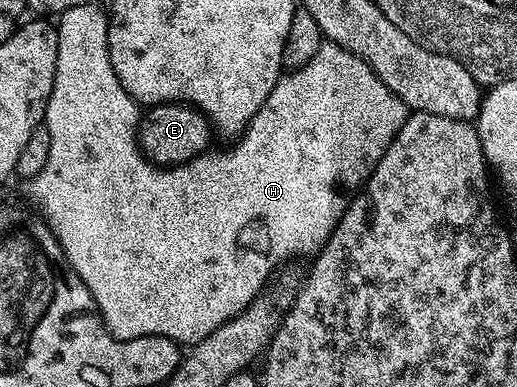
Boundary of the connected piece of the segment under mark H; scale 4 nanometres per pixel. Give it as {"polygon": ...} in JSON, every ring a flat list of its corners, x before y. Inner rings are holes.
{"polygon":[[62,26,57,27,59,38,59,50,56,56,55,82,52,84,51,96,47,102,44,125,48,128,48,140,52,140,52,144,48,147,48,164,44,164,44,169,41,170,40,176,36,176,29,183,30,194,34,197,34,202,37,213,46,219,46,223,50,225,50,230,56,236,56,240,60,244,60,248,64,252,66,262,76,272,76,276,80,276,80,280,84,280,84,284,88,288,88,292,92,292,92,300,96,300,98,311,102,313,102,323,106,325,110,335,113,338,123,338,124,340,132,340,140,336,164,336,171,338,172,341,179,344,193,344,204,340,204,336,208,336,212,332,216,332,216,328,220,328,226,322,230,322,233,318,238,318,240,312,244,312,254,303,255,298,265,291,268,283,271,281,270,273,273,272,274,266,278,266,281,262,286,262,289,258,294,258,297,254,313,255,328,239,334,230,334,225,342,218,343,212,350,204,352,195,365,183,370,177,370,172,384,156,384,152,388,148,388,144,396,136,396,132,406,122,408,117,408,107,400,101,395,94,389,90,384,84,384,80,380,80,376,76,376,72,372,72,372,68,364,59,357,58,352,52,348,52,344,48,340,48,334,42,323,41,322,47,316,52,316,56,312,56,312,60,308,60,308,64,304,64,299,70,292,70,283,73,282,77,272,88,272,92,268,96,268,100,264,100,264,104,260,104,260,112,256,112,256,116,252,116,252,120,246,123,246,129,242,131,238,142,231,150,211,149,205,154,198,155,191,162,181,162,179,166,156,166,149,161,145,154,142,153,142,147,138,144,138,123,140,121,140,106,135,102,133,96,124,88,124,84,120,84,120,80,116,76,116,72,112,68,112,60,108,52,108,36,106,35,106,26]]}

